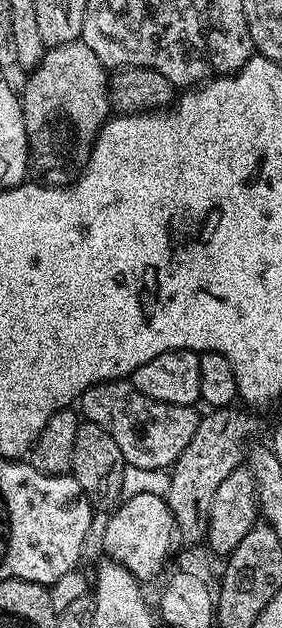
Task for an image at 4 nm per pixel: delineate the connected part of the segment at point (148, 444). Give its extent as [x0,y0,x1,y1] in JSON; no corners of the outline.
[79,381,199,472]

